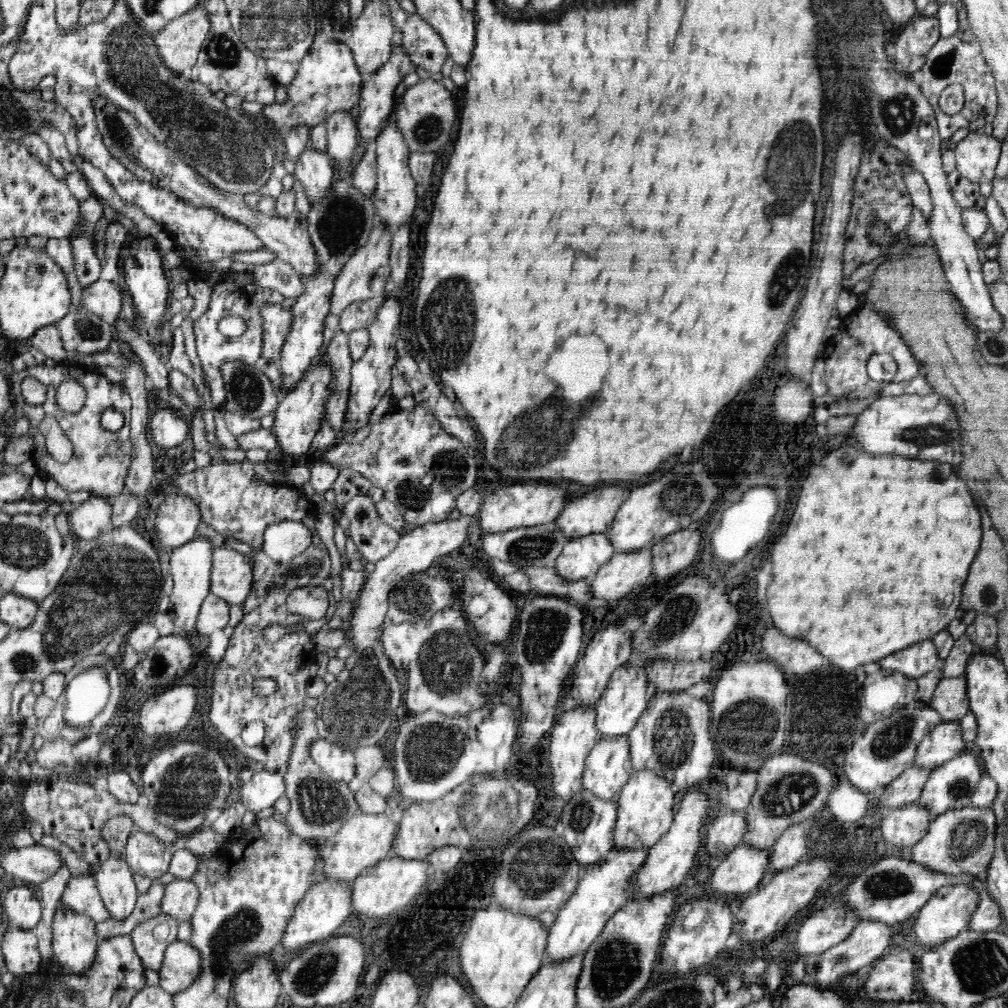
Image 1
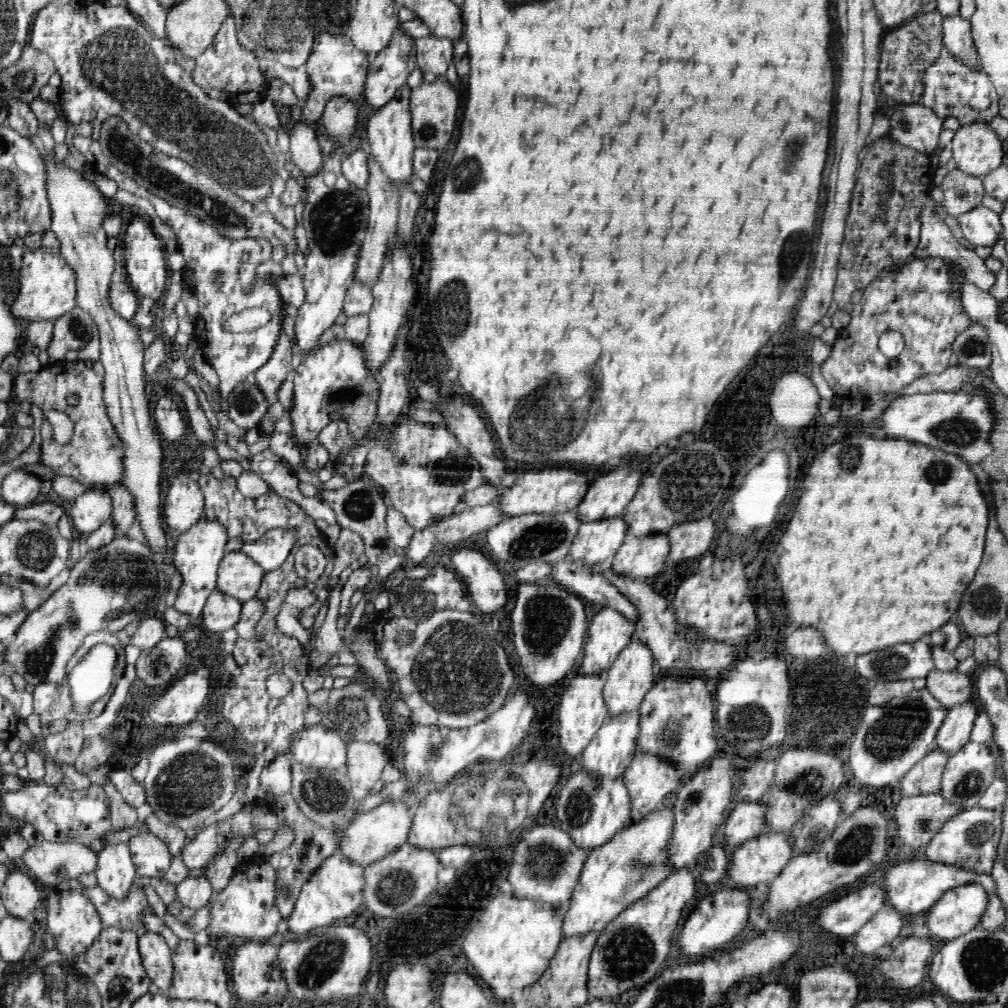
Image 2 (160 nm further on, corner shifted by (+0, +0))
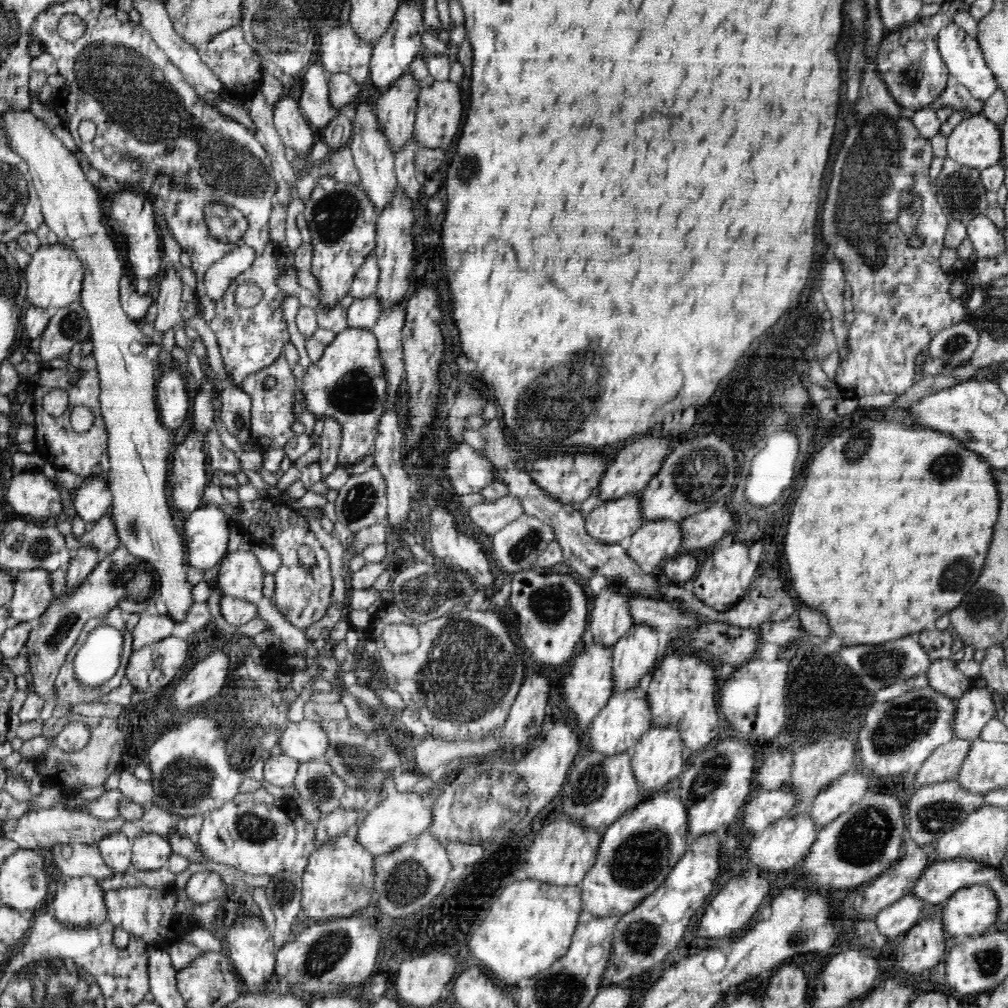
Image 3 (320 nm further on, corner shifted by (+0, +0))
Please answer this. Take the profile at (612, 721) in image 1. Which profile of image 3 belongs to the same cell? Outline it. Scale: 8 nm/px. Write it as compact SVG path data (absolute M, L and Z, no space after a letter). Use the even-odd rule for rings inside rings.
M633 623L627 630L627 634L613 644L612 682L614 692L627 692L628 689L634 689L638 684L646 683L652 674L656 658L658 658L658 644L660 644L658 631L642 623Z

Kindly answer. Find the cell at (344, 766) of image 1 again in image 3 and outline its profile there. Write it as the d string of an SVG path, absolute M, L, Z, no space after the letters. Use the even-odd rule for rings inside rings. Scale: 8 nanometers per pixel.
M304 718L284 726L279 744L286 755L300 763L312 759L322 760L328 746L328 735L319 722Z

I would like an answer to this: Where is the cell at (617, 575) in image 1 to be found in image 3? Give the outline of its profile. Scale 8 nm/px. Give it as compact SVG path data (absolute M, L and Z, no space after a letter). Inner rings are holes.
M668 520L646 521L646 523L631 537L632 545L627 550L629 558L634 560L647 575L658 572L658 565L664 558L674 558L679 555L678 550L683 546L681 524Z

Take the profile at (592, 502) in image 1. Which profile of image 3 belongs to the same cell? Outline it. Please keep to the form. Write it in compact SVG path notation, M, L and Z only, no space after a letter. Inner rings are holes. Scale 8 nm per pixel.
M644 436L624 448L618 448L618 451L611 455L604 476L597 487L598 502L606 504L608 501L619 500L632 493L642 492L660 470L668 450L670 450L670 442L656 436Z

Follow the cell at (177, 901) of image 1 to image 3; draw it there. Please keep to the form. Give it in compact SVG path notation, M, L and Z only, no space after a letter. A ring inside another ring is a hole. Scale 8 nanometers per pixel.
M201 871L193 874L185 884L186 893L196 904L204 904L222 897L226 886L215 871Z

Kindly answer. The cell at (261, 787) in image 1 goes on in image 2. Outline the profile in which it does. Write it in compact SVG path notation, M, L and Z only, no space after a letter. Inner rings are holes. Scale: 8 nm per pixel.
M276 755L270 764L262 769L259 778L265 792L270 792L275 797L290 792L292 780L290 759L286 755L283 757Z

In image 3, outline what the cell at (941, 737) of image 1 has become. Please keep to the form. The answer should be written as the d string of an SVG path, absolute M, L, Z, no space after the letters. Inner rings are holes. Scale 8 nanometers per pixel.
M973 687L960 697L956 704L956 712L954 714L954 737L960 739L968 739L972 741L979 738L980 731L989 720L994 718L995 704L988 693L987 688Z

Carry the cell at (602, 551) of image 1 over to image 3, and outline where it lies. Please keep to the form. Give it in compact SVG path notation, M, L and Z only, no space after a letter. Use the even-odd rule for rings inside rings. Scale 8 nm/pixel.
M632 493L606 504L599 503L585 516L585 530L589 537L607 546L620 544L624 538L632 537L645 523L640 509L640 493Z

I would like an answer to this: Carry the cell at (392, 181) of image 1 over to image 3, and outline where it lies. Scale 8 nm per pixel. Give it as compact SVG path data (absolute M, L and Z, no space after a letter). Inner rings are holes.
M406 73L392 88L384 90L380 98L376 100L376 117L381 132L388 137L388 144L392 145L392 151L396 154L414 134L417 99L420 95L421 86L416 78Z

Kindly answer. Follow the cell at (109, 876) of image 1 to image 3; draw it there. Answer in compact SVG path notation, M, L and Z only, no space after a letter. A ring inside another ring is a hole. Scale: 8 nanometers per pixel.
M120 831L107 834L98 844L100 854L108 867L116 874L124 874L131 866L132 840Z

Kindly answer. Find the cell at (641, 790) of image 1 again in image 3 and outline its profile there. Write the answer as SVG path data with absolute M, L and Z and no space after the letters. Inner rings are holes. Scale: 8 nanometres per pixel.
M651 726L631 751L630 765L632 765L632 772L636 775L637 785L640 788L658 792L666 784L670 784L680 777L684 759L684 745L681 744L678 732L672 728L658 729Z

